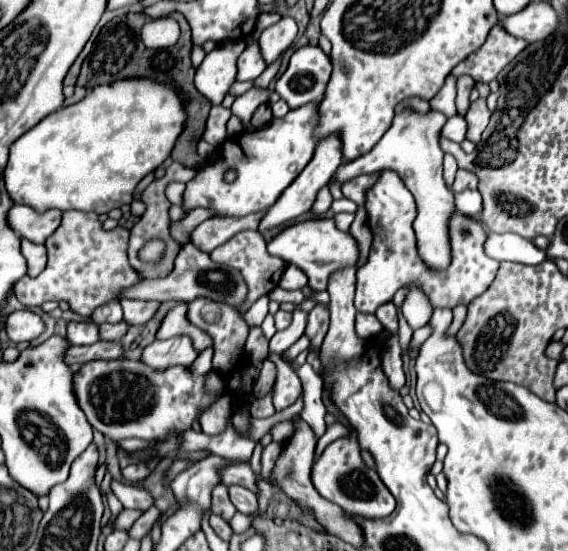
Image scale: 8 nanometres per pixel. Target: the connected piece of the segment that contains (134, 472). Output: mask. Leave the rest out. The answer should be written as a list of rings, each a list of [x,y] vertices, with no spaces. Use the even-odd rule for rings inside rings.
[[[145,462],[132,463],[122,469],[122,475],[128,481],[138,481],[148,477],[152,471],[153,469],[149,469]]]

